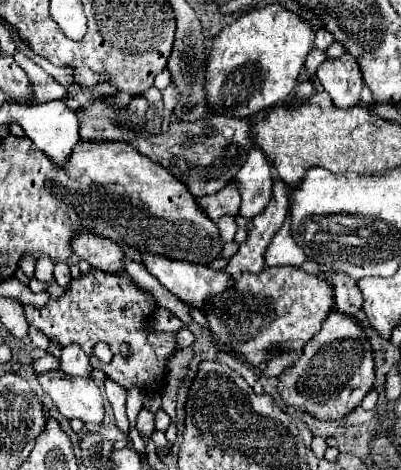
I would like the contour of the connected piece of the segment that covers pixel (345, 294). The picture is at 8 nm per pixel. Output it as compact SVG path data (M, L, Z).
M334 274L330 278L330 282L332 282L334 292L336 292L336 308L340 312L352 314L354 318L362 320L362 326L366 328L368 322L366 322L364 312L360 310L360 304L364 304L364 298L362 298L362 292L356 286L356 280L352 280L346 274Z

